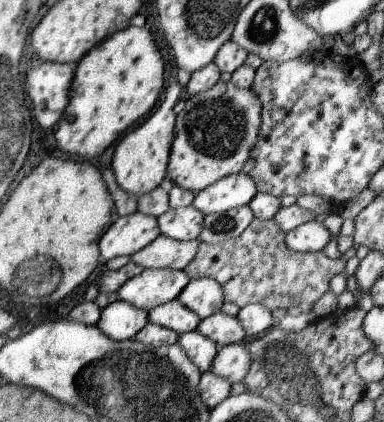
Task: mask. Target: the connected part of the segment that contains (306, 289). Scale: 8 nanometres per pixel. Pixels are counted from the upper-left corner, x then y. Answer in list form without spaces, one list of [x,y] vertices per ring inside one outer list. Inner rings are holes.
[[[254,217],[254,222],[236,238],[218,244],[200,241],[194,260],[183,271],[191,280],[206,276],[217,280],[223,288],[225,302],[232,302],[240,308],[256,303],[271,311],[290,306],[302,308],[302,304],[308,308],[312,300],[328,292],[330,280],[336,274],[344,273],[348,259],[356,256],[356,246],[348,249],[338,260],[332,260],[324,251],[304,253],[288,248],[285,236],[286,232],[274,219]]]

